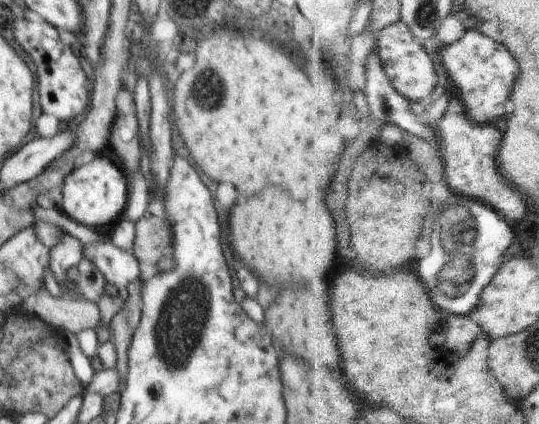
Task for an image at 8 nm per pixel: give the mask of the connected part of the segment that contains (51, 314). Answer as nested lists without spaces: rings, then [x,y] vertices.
[[[46,288],[24,299],[22,307],[26,314],[41,319],[50,328],[74,334],[87,329],[95,330],[100,322],[96,304],[81,297],[54,298]]]

